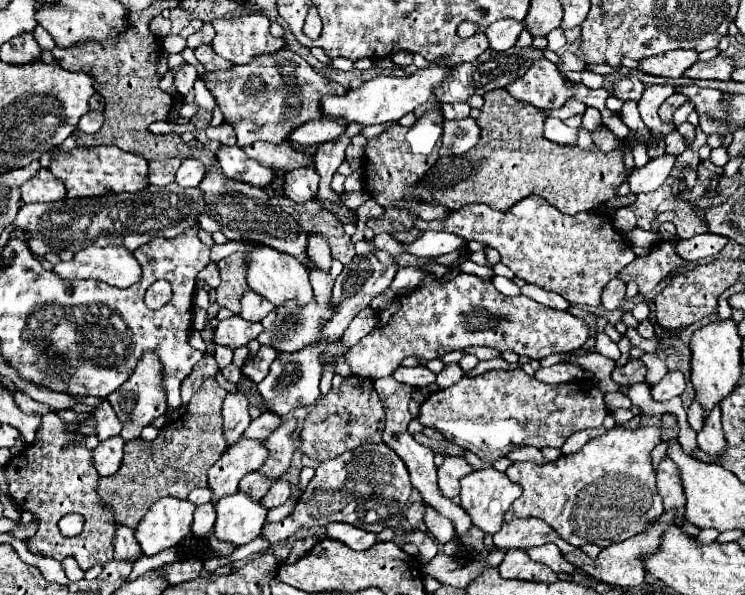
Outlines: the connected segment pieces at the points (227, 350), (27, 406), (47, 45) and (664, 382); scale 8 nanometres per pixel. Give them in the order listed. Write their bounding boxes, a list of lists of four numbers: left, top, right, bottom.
[[215,345,233,369],[9,391,51,415],[33,25,55,51],[651,371,685,401]]

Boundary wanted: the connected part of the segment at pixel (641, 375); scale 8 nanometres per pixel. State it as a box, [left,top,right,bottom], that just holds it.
[611,359,647,385]

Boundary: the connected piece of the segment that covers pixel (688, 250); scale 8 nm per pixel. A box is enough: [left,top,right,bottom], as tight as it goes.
[677,233,729,261]

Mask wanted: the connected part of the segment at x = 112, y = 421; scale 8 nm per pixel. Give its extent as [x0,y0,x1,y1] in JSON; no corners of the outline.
[85,399,121,441]

